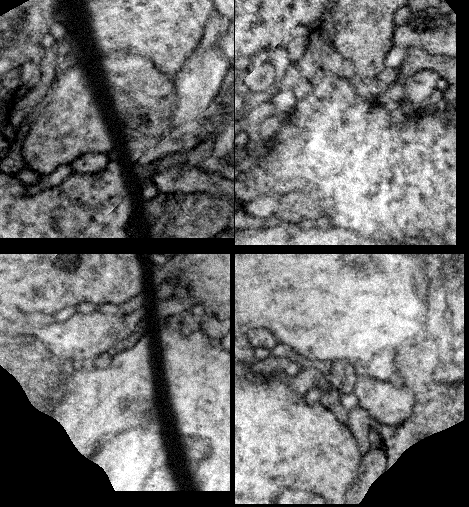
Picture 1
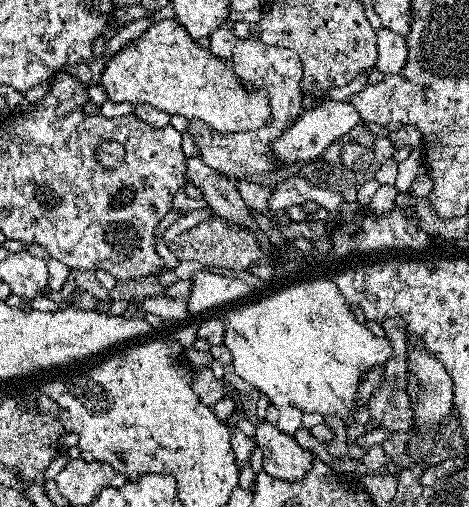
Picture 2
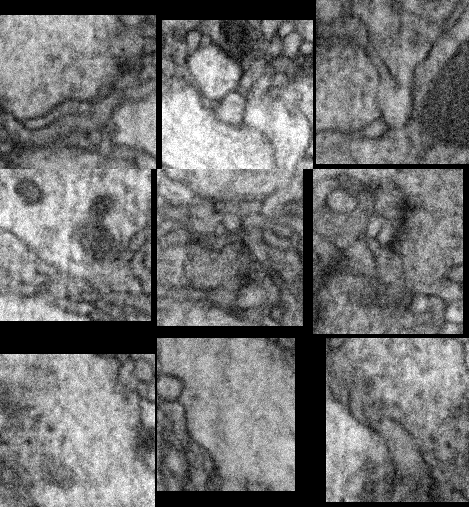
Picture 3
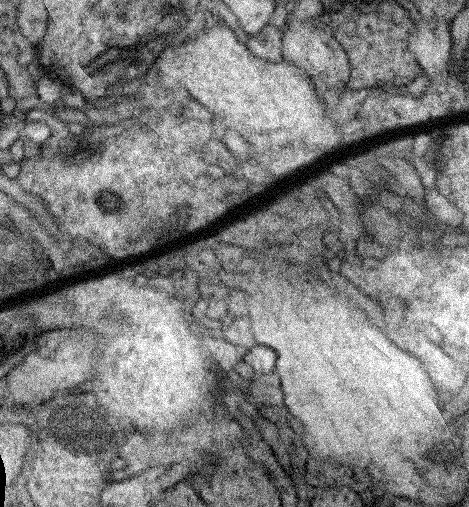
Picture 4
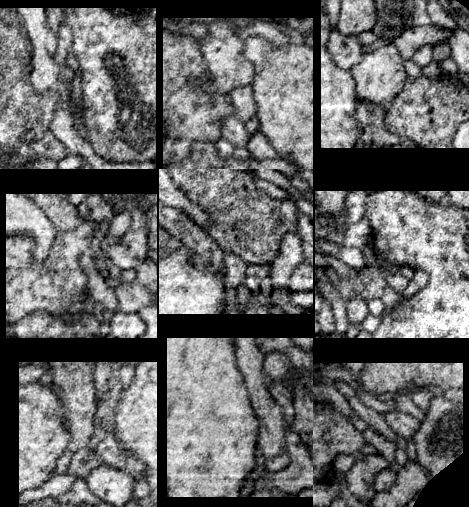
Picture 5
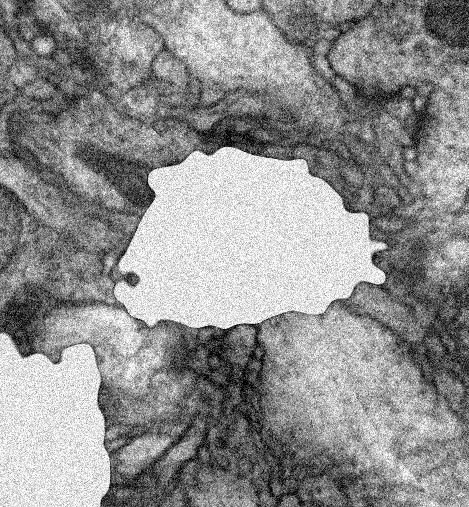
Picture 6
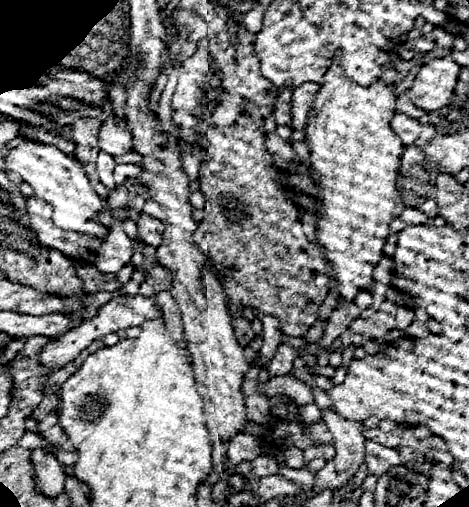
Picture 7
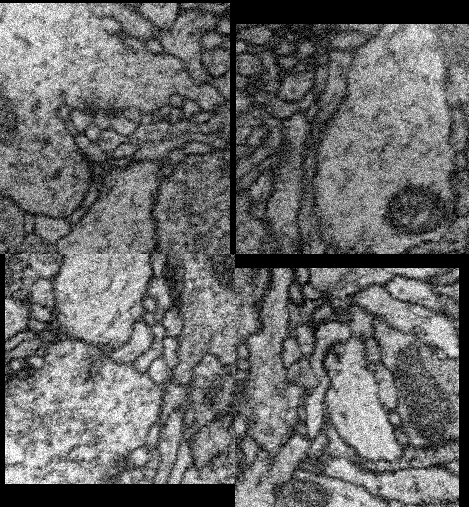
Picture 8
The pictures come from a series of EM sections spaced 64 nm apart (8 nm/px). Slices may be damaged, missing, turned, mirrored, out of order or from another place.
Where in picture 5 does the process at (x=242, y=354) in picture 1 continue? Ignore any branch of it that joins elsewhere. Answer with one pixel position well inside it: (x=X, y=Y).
(x=98, y=290)

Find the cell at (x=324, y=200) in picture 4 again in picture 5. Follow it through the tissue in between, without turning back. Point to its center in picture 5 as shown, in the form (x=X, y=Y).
(x=261, y=272)

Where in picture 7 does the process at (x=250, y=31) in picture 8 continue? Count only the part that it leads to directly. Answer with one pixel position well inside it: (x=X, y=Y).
(x=270, y=487)

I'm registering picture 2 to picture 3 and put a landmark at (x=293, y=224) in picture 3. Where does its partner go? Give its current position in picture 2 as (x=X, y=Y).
(x=318, y=198)

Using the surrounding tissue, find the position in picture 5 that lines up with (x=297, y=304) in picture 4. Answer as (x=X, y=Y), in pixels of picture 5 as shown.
(x=187, y=259)

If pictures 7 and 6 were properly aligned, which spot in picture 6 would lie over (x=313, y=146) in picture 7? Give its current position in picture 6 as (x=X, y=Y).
(x=211, y=89)

